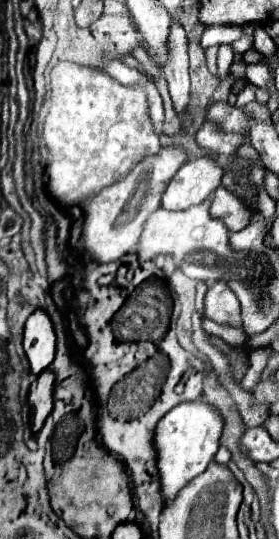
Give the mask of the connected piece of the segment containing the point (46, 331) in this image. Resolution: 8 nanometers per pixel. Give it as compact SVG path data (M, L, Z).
M37 309L25 323L23 349L31 365L31 373L39 375L45 371L55 357L55 329L47 311Z

